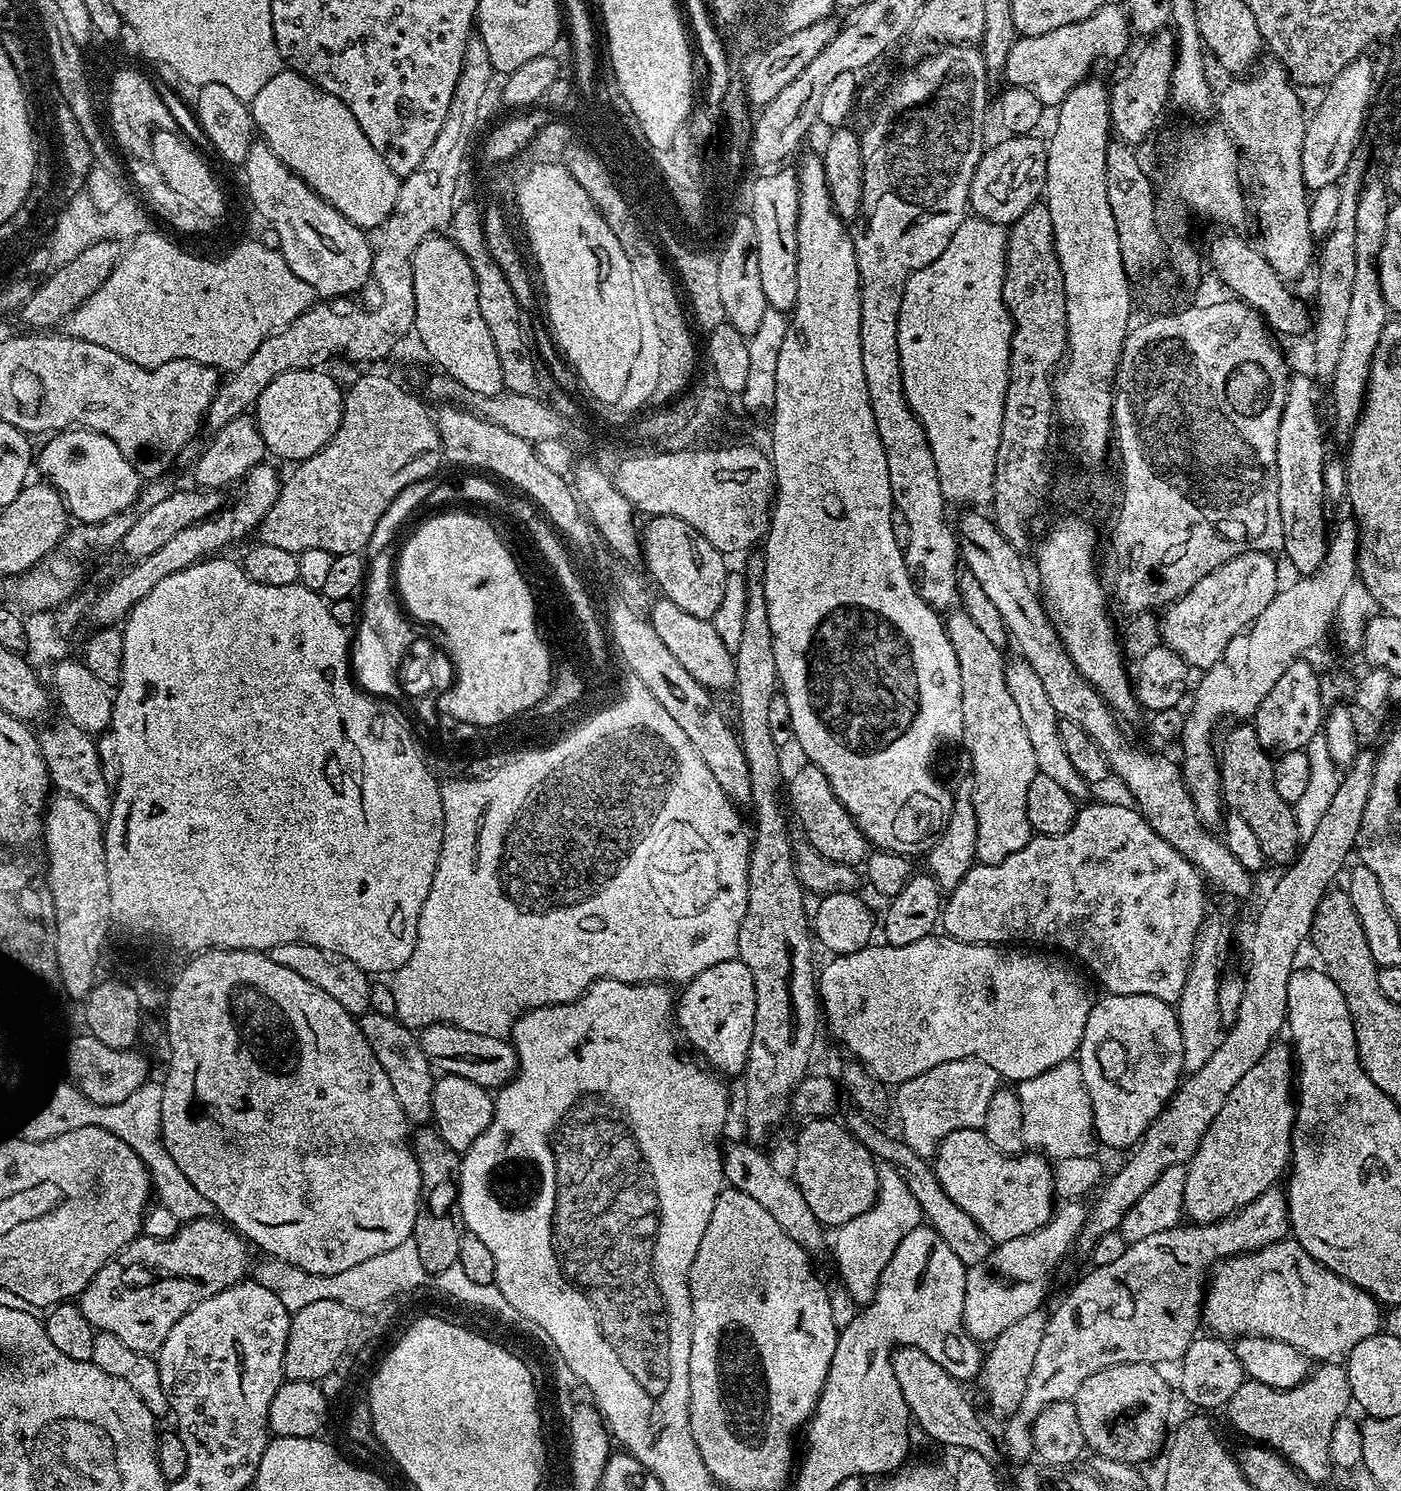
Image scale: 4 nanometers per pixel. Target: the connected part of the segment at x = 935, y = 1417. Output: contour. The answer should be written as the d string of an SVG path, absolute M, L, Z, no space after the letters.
M897 1347L892 1353L892 1365L894 1378L898 1378L898 1386L902 1386L902 1398L906 1398L906 1406L915 1427L917 1424L930 1439L937 1440L944 1448L958 1447L989 1458L995 1457L995 1452L998 1452L997 1441L996 1444L992 1441L991 1434L976 1417L971 1402L960 1396L961 1381L949 1376L947 1370L930 1358L930 1354L922 1354L922 1350L917 1348Z

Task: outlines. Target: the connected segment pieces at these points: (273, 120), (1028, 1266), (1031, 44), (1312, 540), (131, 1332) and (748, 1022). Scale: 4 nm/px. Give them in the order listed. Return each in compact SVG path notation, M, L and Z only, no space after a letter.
M281 70L258 90L258 94L250 102L252 122L257 133L262 135L263 143L278 154L278 158L294 174L308 183L321 198L328 200L336 210L350 222L365 230L379 229L394 210L394 202L398 202L398 190L401 177L395 176L386 166L386 162L370 146L366 134L362 134L362 126L350 114L350 110L334 94L322 90L305 76L291 70Z
M1064 1202L1053 1211L1052 1217L1038 1230L1026 1234L1022 1238L1007 1240L1004 1244L995 1245L988 1257L982 1262L971 1265L966 1274L966 1288L962 1302L962 1318L964 1331L977 1342L991 1342L1006 1330L1006 1326L1014 1326L1018 1318L1026 1318L1026 1314L1037 1311L1041 1307L1044 1295L1048 1292L1048 1283L1056 1272L1056 1267L1064 1260L1064 1255L1071 1248L1077 1247L1080 1231L1088 1217L1088 1208L1080 1202Z
M1106 2L1103 7L1099 8L1090 18L1083 20L1082 22L1076 22L1070 26L1060 26L1058 30L1050 30L1046 34L1038 34L1037 36L1020 36L1015 42L1014 46L1010 50L1010 58L1006 58L1006 66L1002 73L1003 79L1008 79L1007 83L1013 88L1025 88L1030 90L1034 94L1038 94L1038 98L1046 106L1059 106L1066 98L1066 94L1070 94L1070 90L1074 90L1074 86L1078 86L1083 83L1084 80L1089 79L1093 75L1092 67L1095 66L1099 60L1116 60L1124 51L1128 48L1128 36L1130 37L1130 25L1128 22L1128 14L1124 11L1123 7L1119 3L1112 4L1112 2Z
M1293 375L1289 379L1286 402L1276 435L1278 510L1282 510L1284 531L1282 552L1288 555L1289 562L1300 574L1311 574L1324 565L1330 539L1330 524L1328 526L1328 520L1324 517L1324 436L1320 430L1320 418L1316 414L1316 388L1312 385L1313 377L1309 376Z
M205 1218L202 1220L190 1220L181 1223L177 1234L168 1239L160 1239L158 1237L150 1237L141 1234L135 1240L131 1240L123 1250L106 1266L102 1266L102 1270L98 1270L96 1277L87 1284L78 1297L79 1308L86 1316L86 1322L90 1322L90 1326L96 1332L109 1332L119 1338L125 1346L130 1346L130 1350L138 1350L139 1352L147 1352L155 1354L160 1351L162 1342L166 1342L166 1334L170 1334L170 1330L174 1330L174 1322L178 1322L178 1318L182 1318L182 1314L186 1314L198 1302L202 1302L206 1298L210 1298L214 1294L218 1294L222 1290L226 1290L230 1286L241 1283L245 1279L244 1276L249 1275L250 1264L248 1268L248 1251L249 1245L246 1243L243 1236L236 1231L235 1228L224 1223L220 1218Z
M738 958L718 962L718 966L710 966L710 970L702 970L702 974L689 980L681 992L684 993L679 993L674 1004L675 1027L682 1036L684 1031L695 1055L711 1071L724 1078L739 1077L750 1054L750 1038L754 1038L756 991L750 966Z

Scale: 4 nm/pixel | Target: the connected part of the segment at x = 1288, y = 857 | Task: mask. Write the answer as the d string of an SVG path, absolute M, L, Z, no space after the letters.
M1240 722L1229 728L1232 729L1218 756L1223 803L1231 811L1242 814L1242 819L1250 825L1250 830L1254 830L1262 845L1265 861L1272 863L1273 860L1279 866L1287 866L1296 859L1302 847L1302 837L1298 834L1293 805L1287 804L1278 795L1278 790L1274 790L1273 757L1264 751L1262 742L1258 742L1258 734L1251 723Z

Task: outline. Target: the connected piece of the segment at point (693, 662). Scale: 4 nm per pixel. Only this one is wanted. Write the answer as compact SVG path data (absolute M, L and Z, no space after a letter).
M659 597L651 603L648 617L662 642L703 688L719 694L733 687L736 682L736 657L733 649L720 637L721 629L712 620L694 618L694 614L684 612L674 602Z

